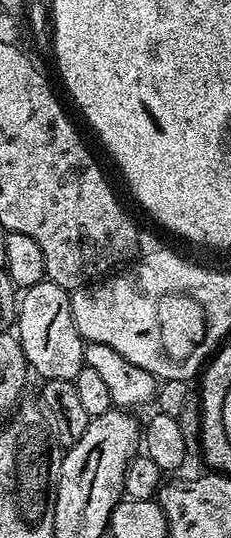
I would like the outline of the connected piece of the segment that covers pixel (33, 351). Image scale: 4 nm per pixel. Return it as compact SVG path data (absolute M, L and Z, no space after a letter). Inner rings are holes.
M44 279L37 286L26 289L19 296L17 335L21 350L25 350L27 367L44 380L74 380L85 366L83 349L85 341L73 322L71 292Z

